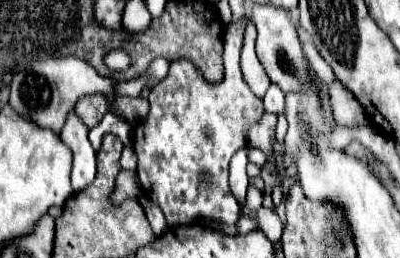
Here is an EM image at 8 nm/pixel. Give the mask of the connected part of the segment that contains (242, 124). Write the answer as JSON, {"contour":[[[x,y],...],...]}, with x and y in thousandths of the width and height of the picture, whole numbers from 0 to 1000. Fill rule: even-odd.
{"contour":[[[613,74],[593,97],[568,97],[563,298],[553,322],[518,322],[488,244],[443,229],[428,244],[423,291],[398,337],[383,337],[383,368],[373,376],[378,430],[353,477],[358,523],[333,562],[348,609],[343,678],[358,740],[403,802],[423,872],[488,864],[493,841],[588,872],[598,849],[603,802],[573,725],[573,624],[618,554],[623,484],[658,446],[658,391],[598,298],[608,105]]]}

